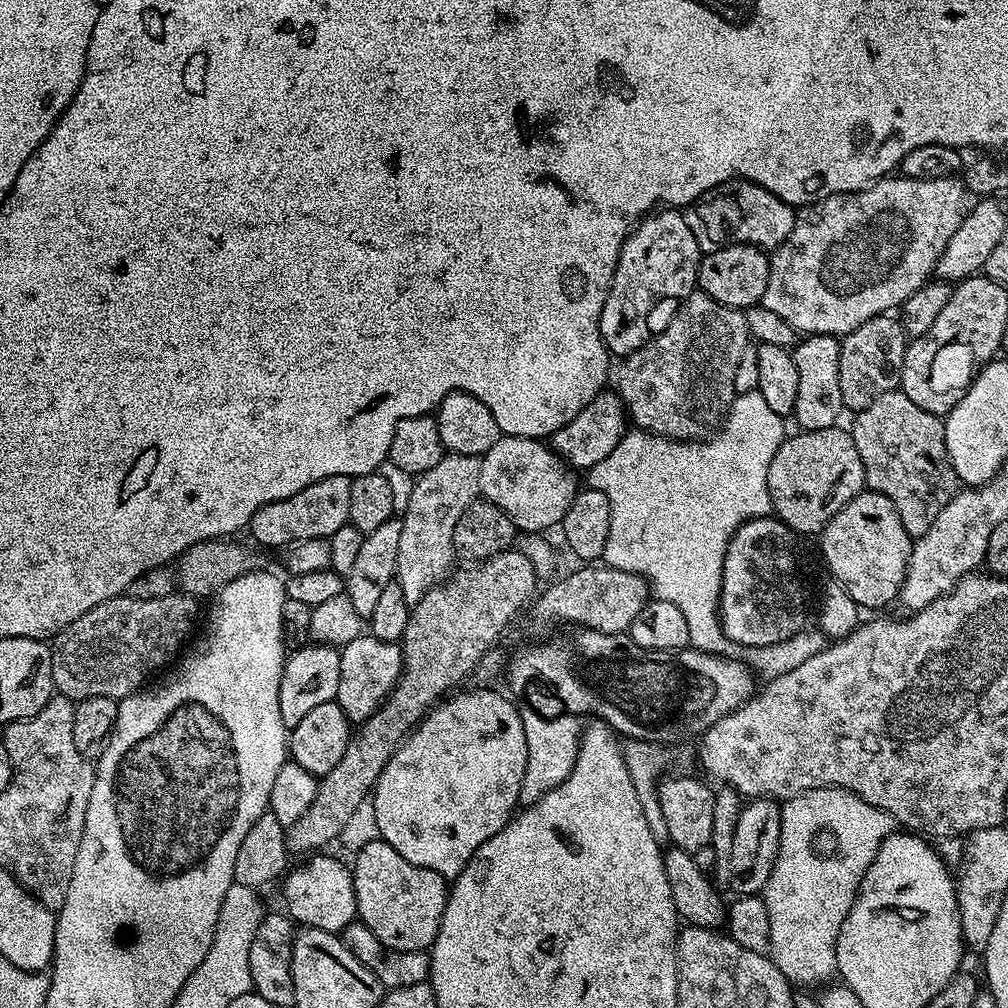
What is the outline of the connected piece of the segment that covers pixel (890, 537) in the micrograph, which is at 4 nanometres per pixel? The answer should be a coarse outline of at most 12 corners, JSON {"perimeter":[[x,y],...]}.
{"perimeter":[[859,492],[818,540],[861,609],[899,597],[914,540],[886,494]]}

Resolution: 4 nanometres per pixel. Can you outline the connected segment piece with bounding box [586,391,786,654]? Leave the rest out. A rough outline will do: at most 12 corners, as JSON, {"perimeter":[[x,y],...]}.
{"perimeter":[[758,391],[695,442],[643,430],[593,468],[602,560],[727,653],[728,544],[773,515],[785,417]]}

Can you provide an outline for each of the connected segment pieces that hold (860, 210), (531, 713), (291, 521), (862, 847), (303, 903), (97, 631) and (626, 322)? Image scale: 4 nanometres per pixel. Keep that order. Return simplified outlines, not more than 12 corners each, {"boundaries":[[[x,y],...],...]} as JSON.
{"boundaries":[[[956,176],[799,209],[762,307],[849,336],[935,273]],[[520,708],[526,730],[521,805],[572,772],[582,724]],[[327,476],[250,518],[257,545],[329,539],[349,523],[353,477]],[[845,788],[780,804],[762,897],[793,985],[837,975],[838,930],[891,814]],[[309,855],[283,877],[297,925],[340,934],[357,919],[347,863]],[[112,596],[51,641],[53,689],[119,702],[177,659],[197,597]],[[680,210],[628,233],[600,319],[613,357],[670,326],[701,255]]]}

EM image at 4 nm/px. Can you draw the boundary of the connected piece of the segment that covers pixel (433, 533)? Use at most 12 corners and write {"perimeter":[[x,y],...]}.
{"perimeter":[[480,457],[415,477],[396,579],[410,606],[453,571],[454,530],[480,496]]}

